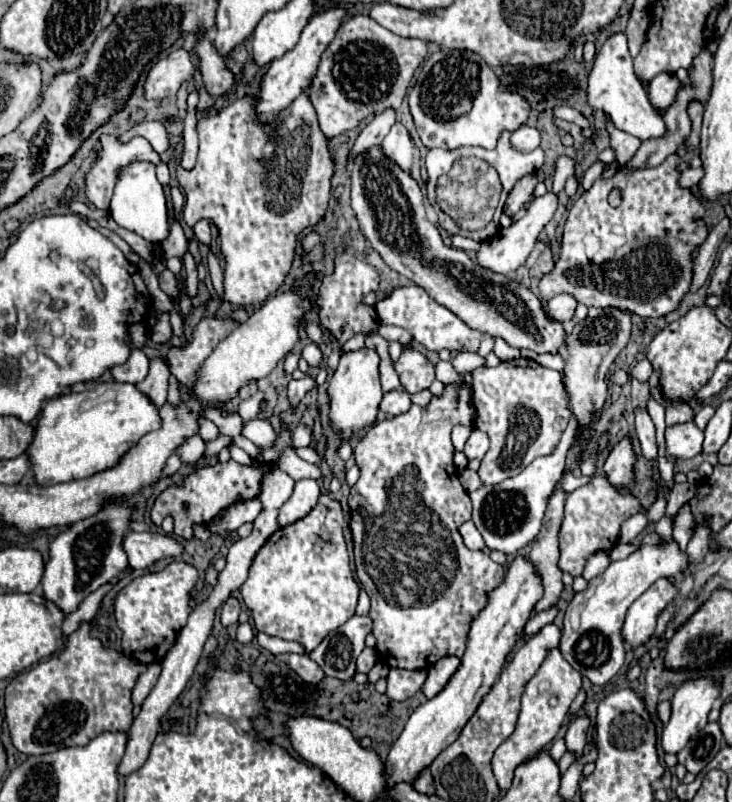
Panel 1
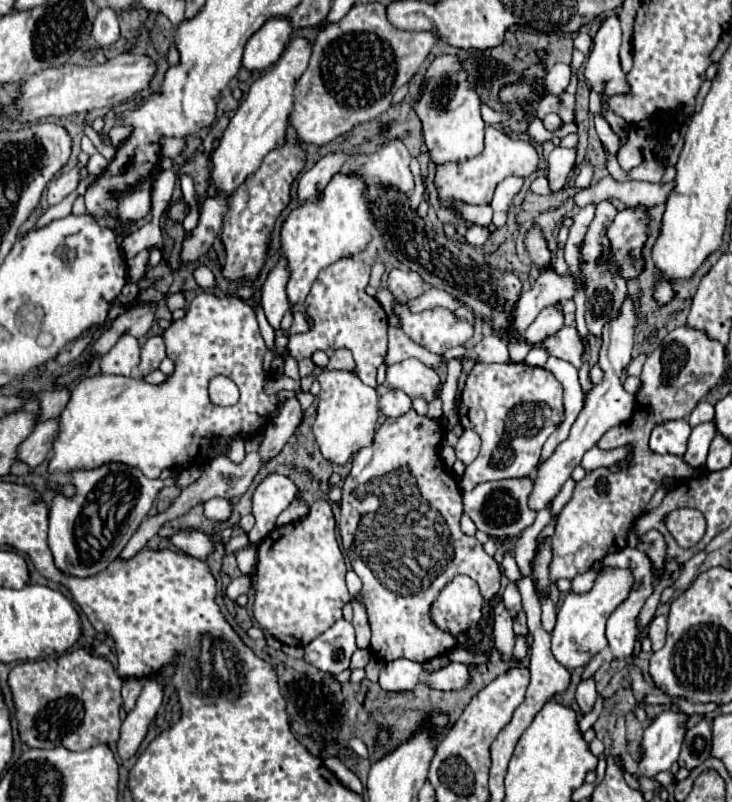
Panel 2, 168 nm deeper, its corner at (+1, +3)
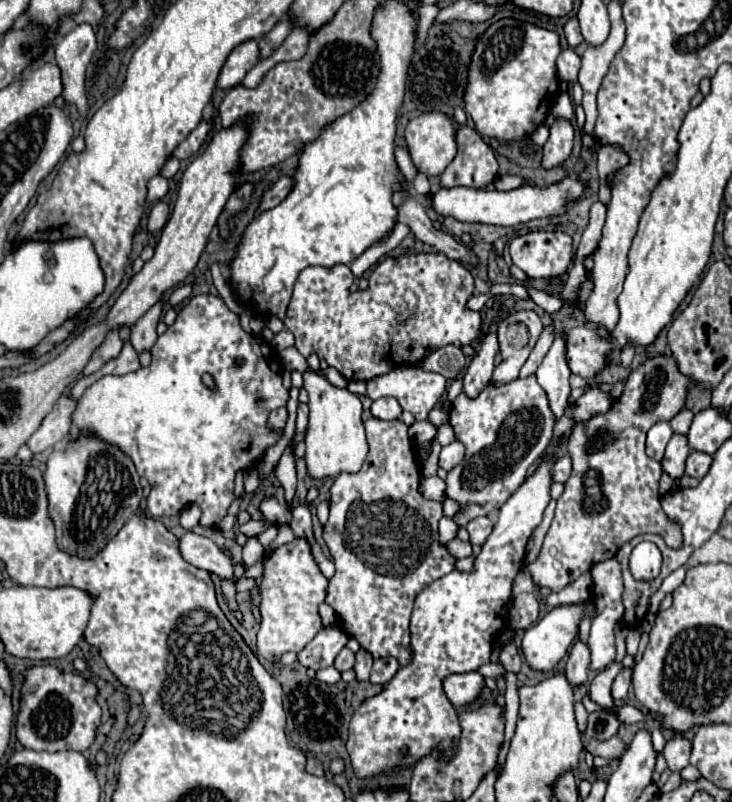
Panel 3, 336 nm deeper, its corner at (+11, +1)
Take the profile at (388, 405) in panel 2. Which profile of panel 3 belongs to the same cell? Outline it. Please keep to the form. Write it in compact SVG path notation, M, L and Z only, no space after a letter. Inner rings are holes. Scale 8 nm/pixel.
M382 397L372 403L372 415L378 419L398 419L402 415L402 407L394 397Z

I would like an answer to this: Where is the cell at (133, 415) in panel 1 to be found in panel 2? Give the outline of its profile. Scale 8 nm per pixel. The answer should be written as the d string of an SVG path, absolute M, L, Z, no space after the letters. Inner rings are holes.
M200 293L200 295L196 295L194 301L190 303L190 309L186 311L186 315L184 315L180 321L174 321L174 323L164 331L162 337L164 337L164 341L166 341L166 355L174 361L174 373L172 373L164 383L160 383L160 385L150 385L150 383L146 383L146 381L142 381L142 379L134 379L134 377L96 375L96 377L86 377L86 379L82 379L82 381L72 389L72 399L70 399L70 403L66 405L66 409L60 413L60 435L58 435L58 439L54 441L54 455L50 457L50 467L48 467L50 473L62 471L62 473L68 475L68 473L72 473L72 471L76 471L76 469L94 469L94 467L100 467L100 465L104 465L104 463L116 461L116 463L124 463L124 465L138 467L146 477L156 479L156 477L160 477L160 473L162 473L164 469L190 469L190 467L194 467L194 465L206 465L208 461L212 461L212 451L214 451L214 449L218 449L218 455L226 455L226 453L228 453L228 443L230 443L234 437L242 437L242 439L254 437L258 431L262 431L262 429L268 425L272 413L274 413L276 409L282 409L284 403L278 405L278 395L268 395L268 393L264 391L264 383L266 383L266 379L268 379L268 373L264 373L262 363L264 363L264 355L266 355L268 349L266 349L264 339L262 339L262 335L260 335L260 331L258 331L258 321L256 321L256 317L254 317L254 311L252 311L252 307L250 307L246 301L242 301L242 299L238 299L238 297L232 297L232 295L216 297L216 295L212 295L212 293ZM216 375L226 375L226 377L230 377L230 379L238 385L238 389L240 389L240 401L238 401L236 405L232 405L232 407L220 407L220 405L214 405L214 403L210 401L210 397L208 397L208 383L210 383L210 379L216 377Z

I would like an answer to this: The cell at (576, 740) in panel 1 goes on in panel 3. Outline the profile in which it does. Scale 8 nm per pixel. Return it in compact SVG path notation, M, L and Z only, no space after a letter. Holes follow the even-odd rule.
M576 641L568 653L566 679L572 687L580 687L588 681L588 671L590 671L590 649L584 643Z

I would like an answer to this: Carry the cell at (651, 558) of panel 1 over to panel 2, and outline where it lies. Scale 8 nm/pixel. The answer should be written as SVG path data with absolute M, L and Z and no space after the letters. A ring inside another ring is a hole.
M602 569L594 587L588 593L582 593L582 595L568 593L566 595L564 603L558 609L556 627L550 633L552 635L552 655L560 665L564 665L566 669L584 667L590 663L594 653L608 647L608 641L604 635L606 619L628 597L632 581L634 581L632 573L626 569Z

